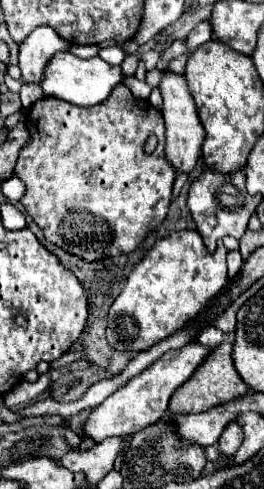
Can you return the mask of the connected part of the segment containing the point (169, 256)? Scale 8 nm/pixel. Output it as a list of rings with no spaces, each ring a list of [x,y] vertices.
[[[179,230],[179,232],[173,232],[167,238],[159,240],[145,254],[145,258],[139,264],[135,264],[135,268],[131,270],[131,274],[127,278],[125,288],[111,304],[111,310],[107,316],[107,342],[115,350],[141,352],[141,350],[149,350],[153,344],[157,344],[157,342],[165,340],[167,336],[175,334],[177,330],[181,330],[189,320],[199,316],[199,312],[203,312],[209,306],[209,302],[227,284],[229,276],[227,276],[225,256],[227,256],[227,250],[225,250],[223,242],[217,244],[215,252],[209,252],[203,244],[203,238],[195,230]]]

